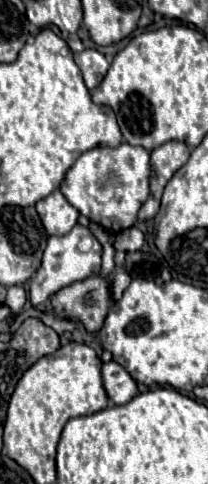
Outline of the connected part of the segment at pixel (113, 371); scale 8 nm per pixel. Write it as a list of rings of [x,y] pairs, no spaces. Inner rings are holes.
[[[114,361],[102,365],[102,381],[108,393],[108,399],[116,405],[124,405],[126,401],[130,401],[130,397],[138,393],[134,379],[126,373],[124,367],[120,367]]]

